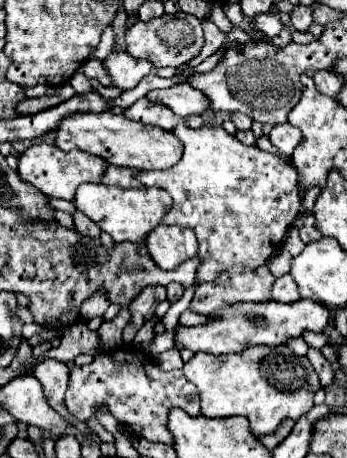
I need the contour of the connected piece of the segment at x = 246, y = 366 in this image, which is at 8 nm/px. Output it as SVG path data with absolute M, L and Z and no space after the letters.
M255 345L247 347L245 351L231 353L231 355L209 355L209 353L195 353L183 367L185 377L199 389L201 399L201 413L205 417L229 417L229 415L243 415L249 419L253 435L269 435L273 433L279 423L287 417L299 419L313 409L313 395L321 389L317 373L313 371L307 357L295 355L287 345L279 347L265 347Z

